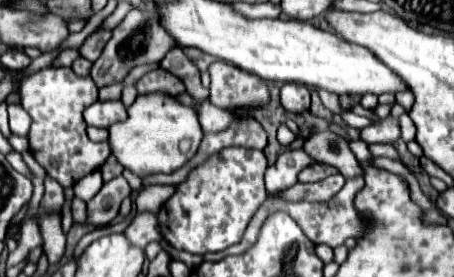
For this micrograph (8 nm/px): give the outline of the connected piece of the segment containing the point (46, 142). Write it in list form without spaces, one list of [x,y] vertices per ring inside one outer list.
[[[42,68],[28,76],[20,84],[22,108],[32,116],[32,128],[28,134],[30,152],[44,170],[58,180],[64,188],[74,186],[80,178],[100,168],[110,156],[110,146],[106,142],[92,142],[86,136],[86,122],[82,112],[86,106],[98,100],[98,86],[92,78],[82,78],[72,72],[72,68]]]

